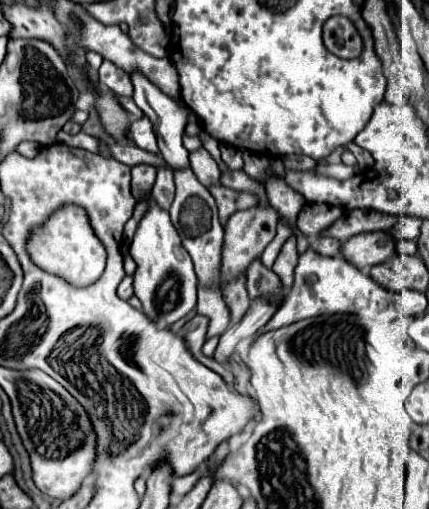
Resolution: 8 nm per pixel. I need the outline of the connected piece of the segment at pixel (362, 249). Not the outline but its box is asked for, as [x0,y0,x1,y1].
[342,232,396,270]

